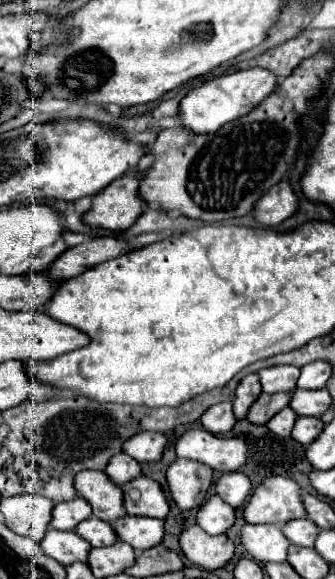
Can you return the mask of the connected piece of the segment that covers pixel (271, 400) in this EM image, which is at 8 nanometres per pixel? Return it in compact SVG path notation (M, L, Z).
M279 392L279 394L261 394L253 406L249 408L245 420L251 424L267 424L279 410L283 410L291 400L291 392Z

